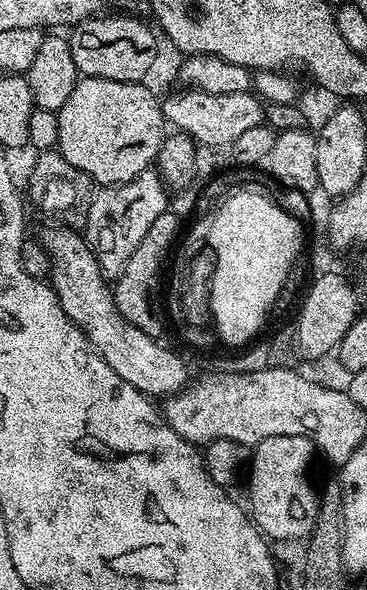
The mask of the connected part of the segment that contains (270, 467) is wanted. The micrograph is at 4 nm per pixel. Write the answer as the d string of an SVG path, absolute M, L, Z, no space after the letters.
M278 434L274 438L266 438L251 449L250 467L246 472L249 504L247 507L250 509L253 524L269 541L303 541L314 530L314 522L320 513L320 497L318 488L312 485L312 476L308 473L312 468L312 456L314 457L314 445L306 438L294 434Z

